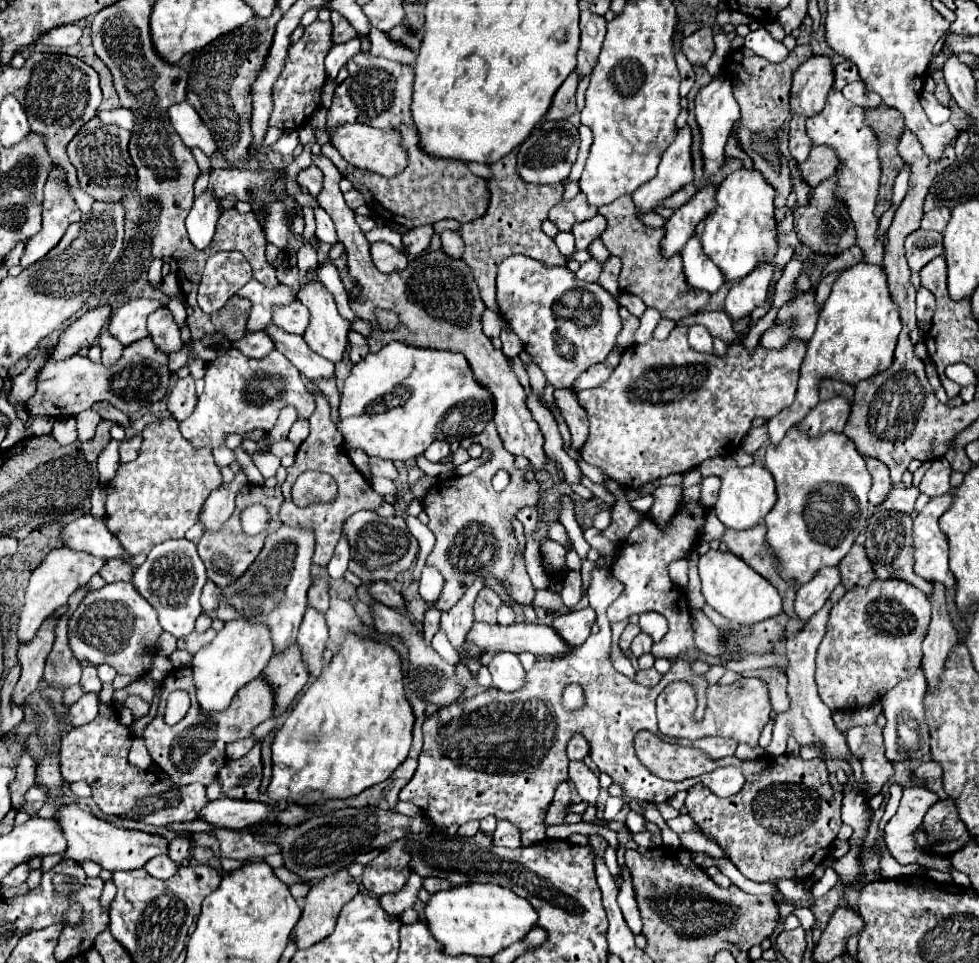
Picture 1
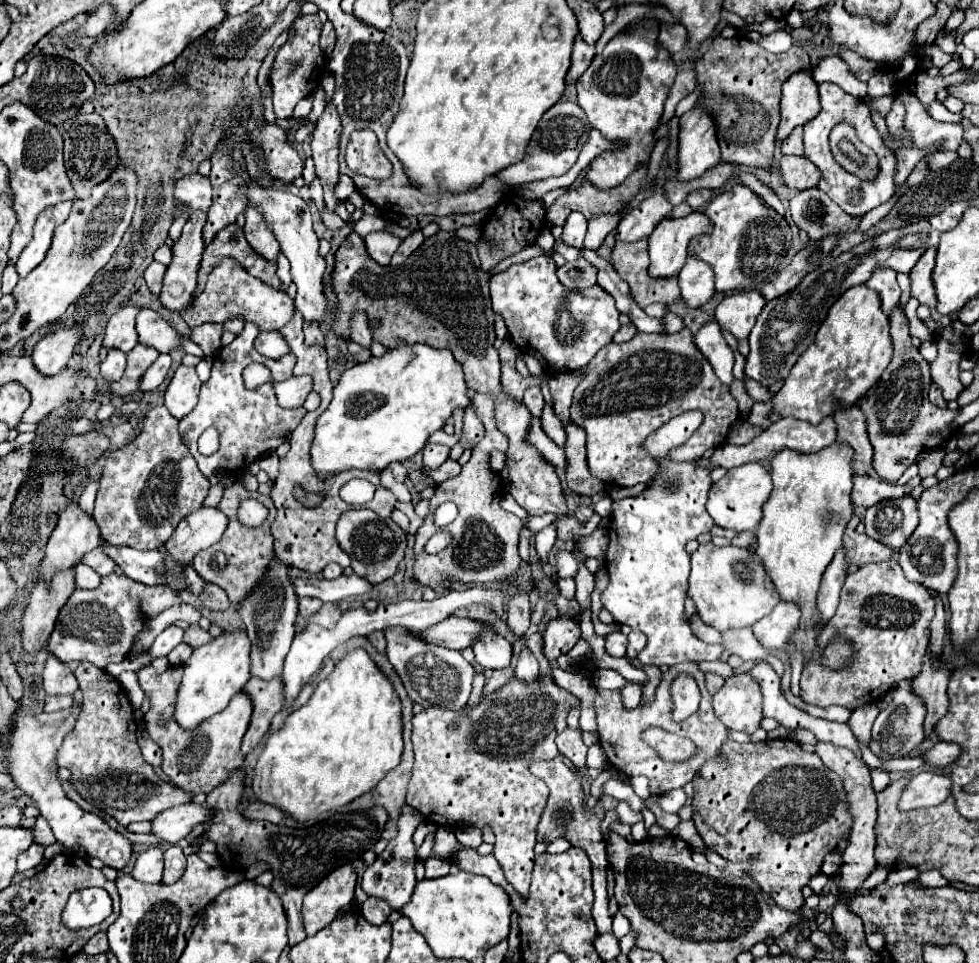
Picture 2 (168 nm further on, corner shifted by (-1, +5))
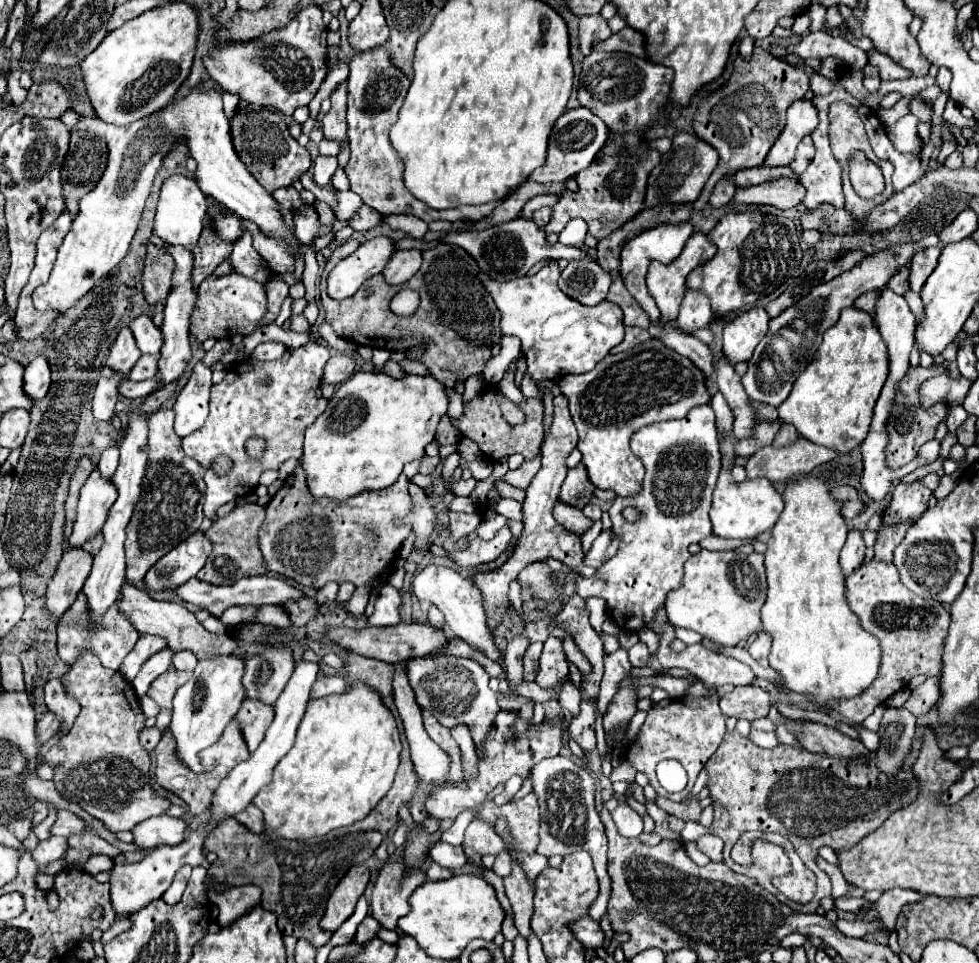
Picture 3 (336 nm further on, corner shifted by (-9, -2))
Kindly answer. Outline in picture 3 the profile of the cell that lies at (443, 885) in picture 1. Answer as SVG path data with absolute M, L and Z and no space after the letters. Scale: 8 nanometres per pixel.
M435 862L427 868L427 878L429 878L429 880L447 880L447 878L451 878L451 876L453 876L451 870L441 868L441 866L435 864Z

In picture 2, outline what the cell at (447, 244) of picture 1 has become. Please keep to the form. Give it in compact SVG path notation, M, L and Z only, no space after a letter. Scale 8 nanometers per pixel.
M465 226L456 231L457 235L466 241L476 243L481 235L481 230L477 226Z

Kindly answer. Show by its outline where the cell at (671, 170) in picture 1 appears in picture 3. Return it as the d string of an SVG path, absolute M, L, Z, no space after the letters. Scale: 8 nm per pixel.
M685 220L685 222L677 222L677 224L661 224L661 226L655 226L655 228L649 228L649 230L643 230L639 236L631 238L623 250L621 250L621 274L623 274L623 280L631 292L631 296L637 298L637 302L647 310L649 318L653 322L659 320L659 308L655 306L655 300L651 298L649 294L649 288L645 284L645 276L647 276L647 268L651 264L651 260L659 260L663 264L671 262L673 258L677 258L687 242L687 238L693 234L693 226Z

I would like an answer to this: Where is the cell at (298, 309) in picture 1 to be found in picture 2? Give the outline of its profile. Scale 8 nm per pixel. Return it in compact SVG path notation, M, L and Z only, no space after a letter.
M223 259L209 275L205 291L193 301L193 305L185 311L183 319L189 327L199 327L203 323L219 323L223 325L231 317L241 317L247 323L255 323L259 331L277 331L283 327L293 315L293 299L273 289L271 285L251 277L235 259Z

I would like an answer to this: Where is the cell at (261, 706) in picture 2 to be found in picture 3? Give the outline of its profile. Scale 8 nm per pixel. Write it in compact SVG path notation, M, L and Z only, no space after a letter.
M249 698L243 700L235 720L239 720L239 724L241 724L249 752L257 750L257 746L265 738L267 726L271 726L271 722L273 722L273 716L275 716L273 706L259 702L259 700L249 700Z

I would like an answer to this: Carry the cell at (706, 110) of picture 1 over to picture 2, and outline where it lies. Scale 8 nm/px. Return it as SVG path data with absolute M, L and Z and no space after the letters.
M693 107L679 119L679 151L677 151L677 179L691 181L701 177L709 167L721 163L721 151L715 137L715 123L711 115Z

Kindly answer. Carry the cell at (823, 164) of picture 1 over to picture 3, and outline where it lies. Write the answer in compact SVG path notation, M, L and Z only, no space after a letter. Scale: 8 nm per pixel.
M777 178L763 182L759 186L743 188L735 192L733 202L737 204L771 204L779 210L795 208L803 202L807 190L799 184L799 178Z

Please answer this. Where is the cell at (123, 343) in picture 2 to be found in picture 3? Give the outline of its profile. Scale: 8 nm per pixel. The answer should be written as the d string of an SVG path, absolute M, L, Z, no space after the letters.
M125 326L125 328L121 328L121 332L115 338L115 344L111 346L107 366L113 368L113 370L119 370L123 374L129 374L129 370L135 366L139 356L141 356L141 352L139 352L139 348L135 344L131 328Z

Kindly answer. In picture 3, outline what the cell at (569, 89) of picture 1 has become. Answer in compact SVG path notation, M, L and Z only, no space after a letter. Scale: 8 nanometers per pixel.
M583 16L579 22L579 42L583 56L589 56L595 50L595 44L607 40L611 36L611 30L607 22L597 16Z

